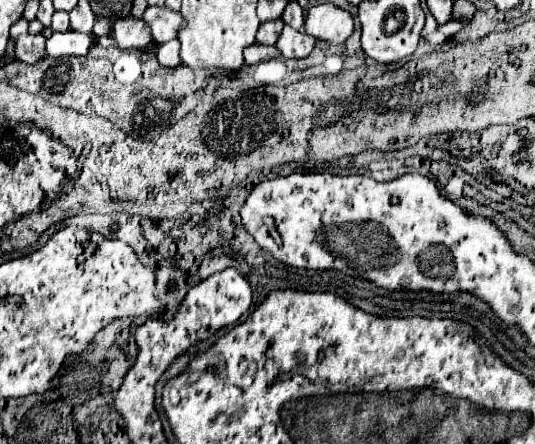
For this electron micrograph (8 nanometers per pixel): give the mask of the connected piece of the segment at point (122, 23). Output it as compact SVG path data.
M120 17L114 23L112 37L116 39L120 49L146 49L152 43L152 33L148 33L148 25L142 19Z

